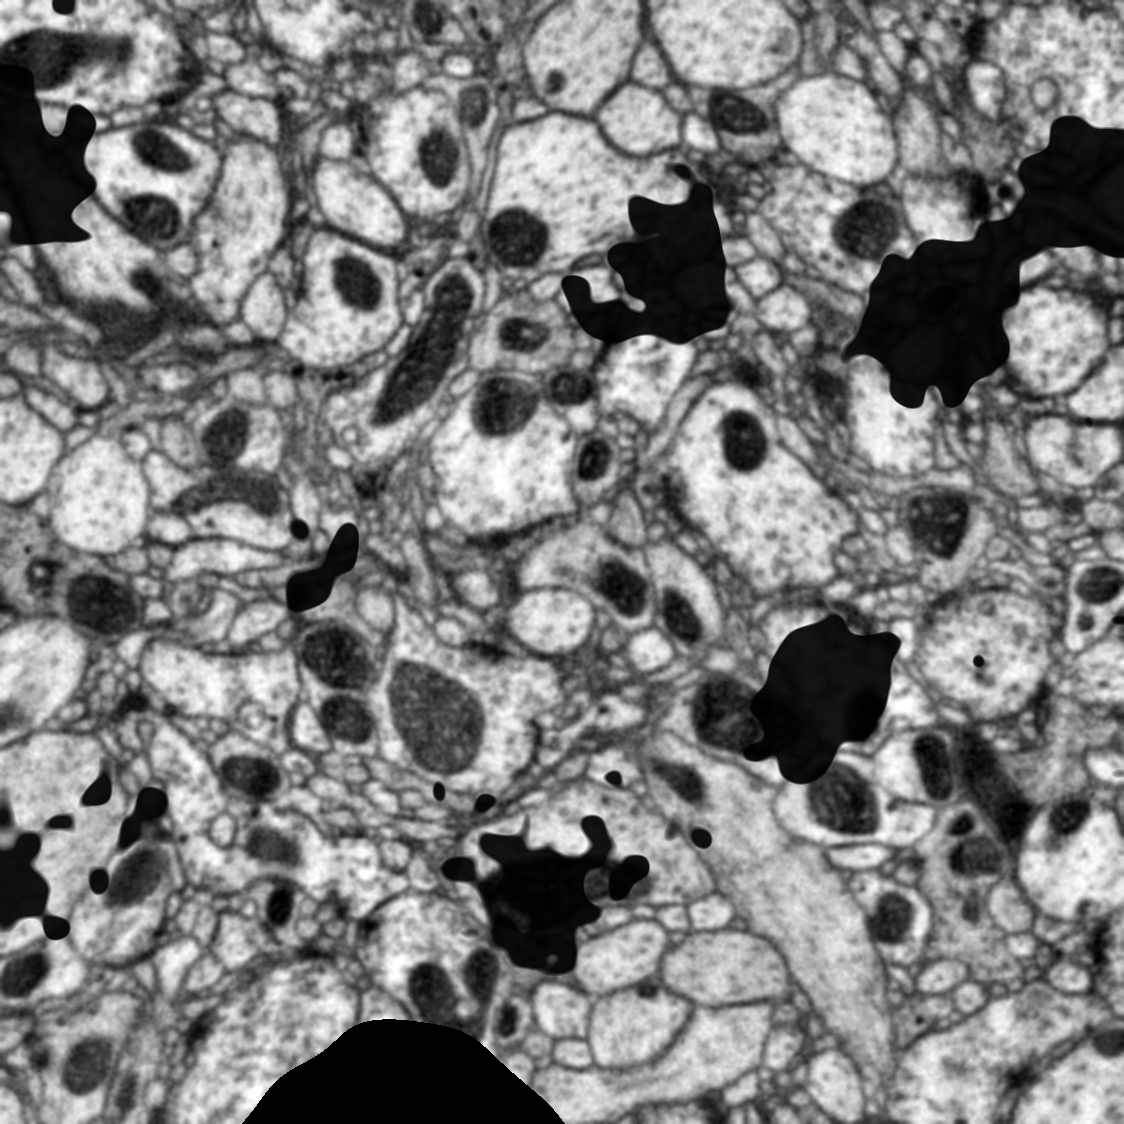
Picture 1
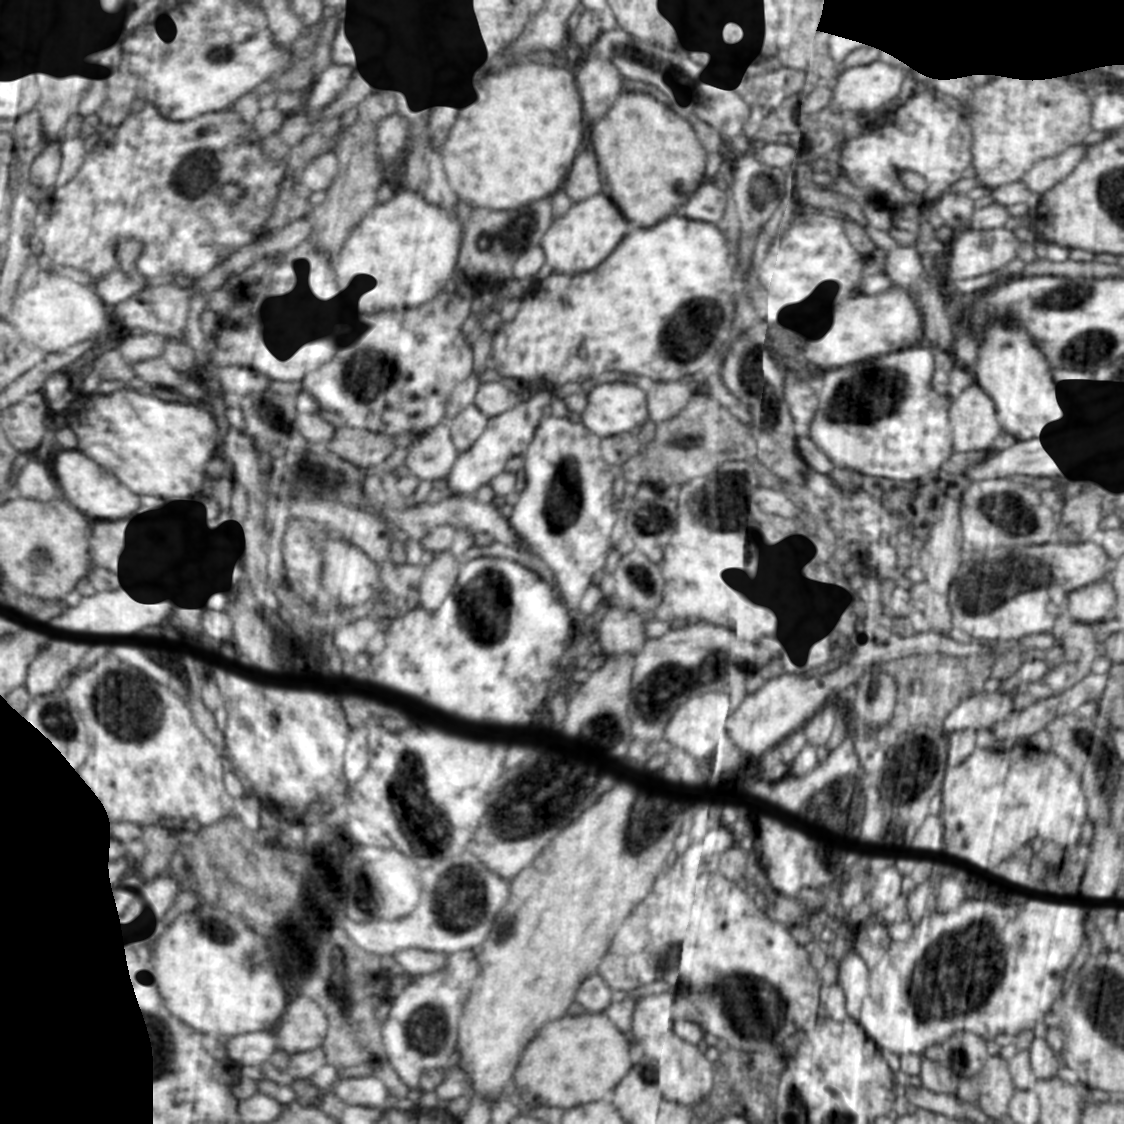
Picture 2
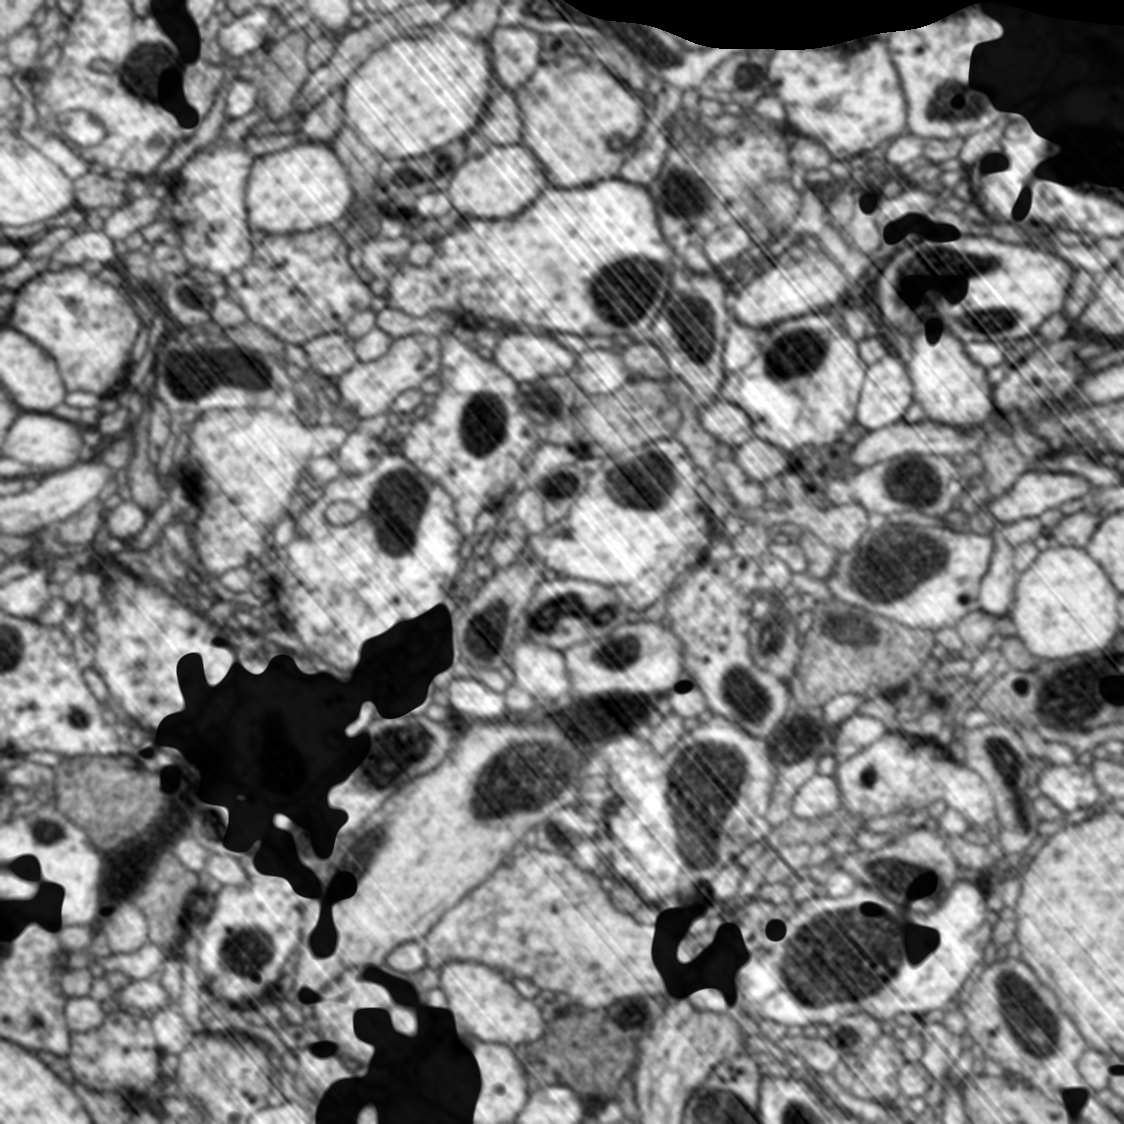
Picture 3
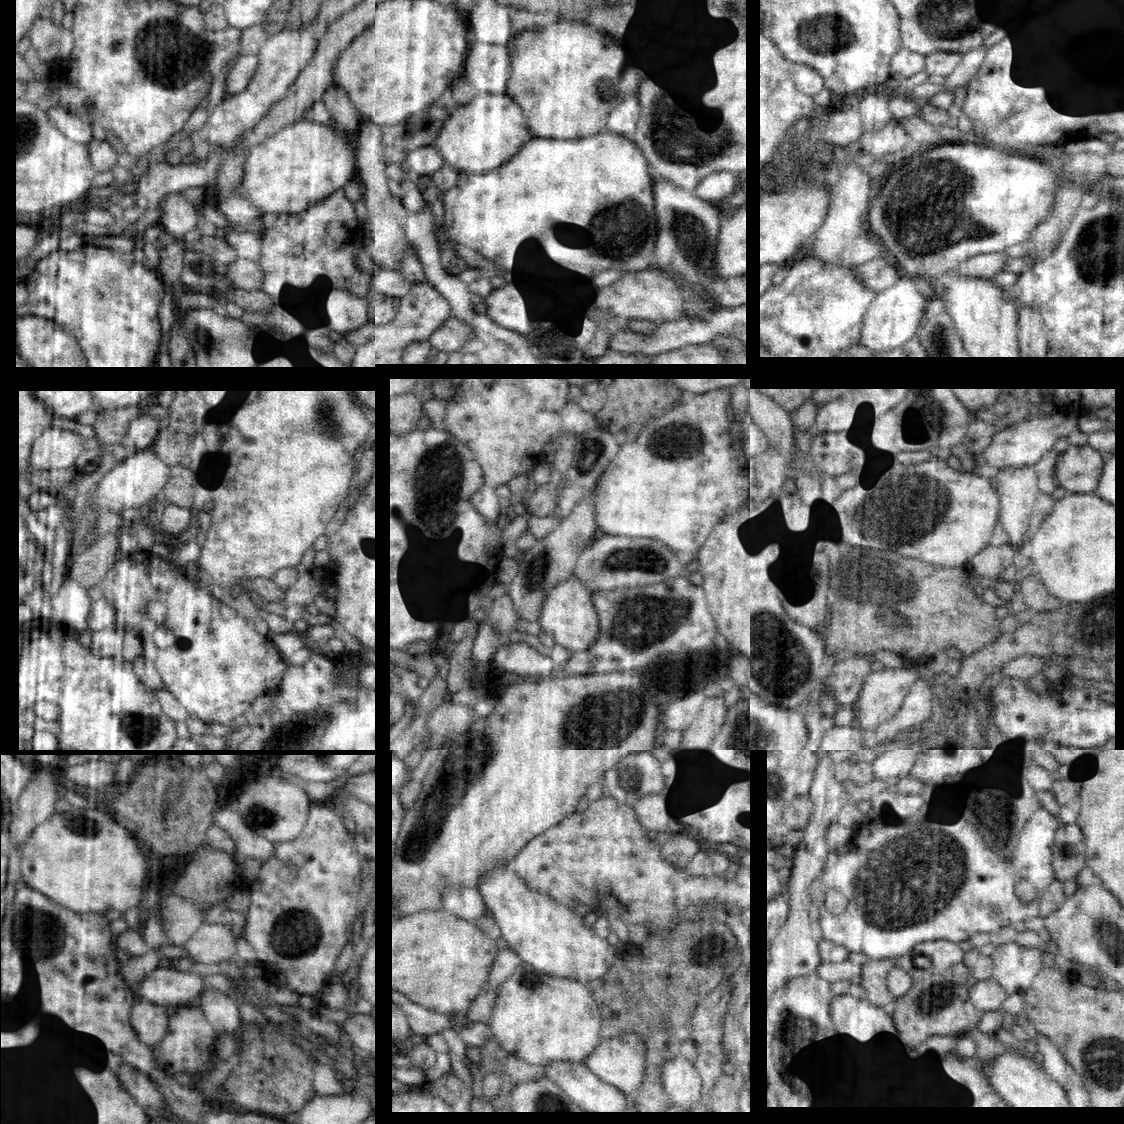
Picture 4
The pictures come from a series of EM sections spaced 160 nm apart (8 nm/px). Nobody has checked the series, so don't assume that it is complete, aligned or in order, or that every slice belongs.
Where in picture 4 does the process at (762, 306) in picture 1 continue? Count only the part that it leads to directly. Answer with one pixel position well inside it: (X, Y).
(341, 312)

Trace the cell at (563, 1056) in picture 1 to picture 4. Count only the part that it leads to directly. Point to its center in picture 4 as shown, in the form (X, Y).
(586, 1091)

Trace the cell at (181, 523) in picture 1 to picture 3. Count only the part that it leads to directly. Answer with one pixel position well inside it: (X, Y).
(996, 589)

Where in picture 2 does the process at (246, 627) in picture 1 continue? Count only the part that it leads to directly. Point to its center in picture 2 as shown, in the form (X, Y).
(981, 711)

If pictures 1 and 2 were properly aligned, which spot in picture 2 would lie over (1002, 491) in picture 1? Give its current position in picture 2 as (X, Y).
(229, 602)

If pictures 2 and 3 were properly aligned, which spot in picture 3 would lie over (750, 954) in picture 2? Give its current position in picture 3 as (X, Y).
(601, 929)

